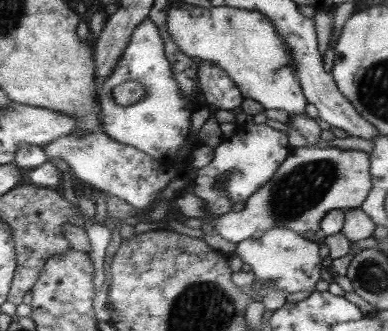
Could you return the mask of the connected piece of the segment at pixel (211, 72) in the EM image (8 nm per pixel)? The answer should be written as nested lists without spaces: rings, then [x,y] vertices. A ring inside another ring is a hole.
[[[199,60],[198,66],[200,88],[207,106],[213,111],[240,108],[245,97],[230,74],[215,62]]]

